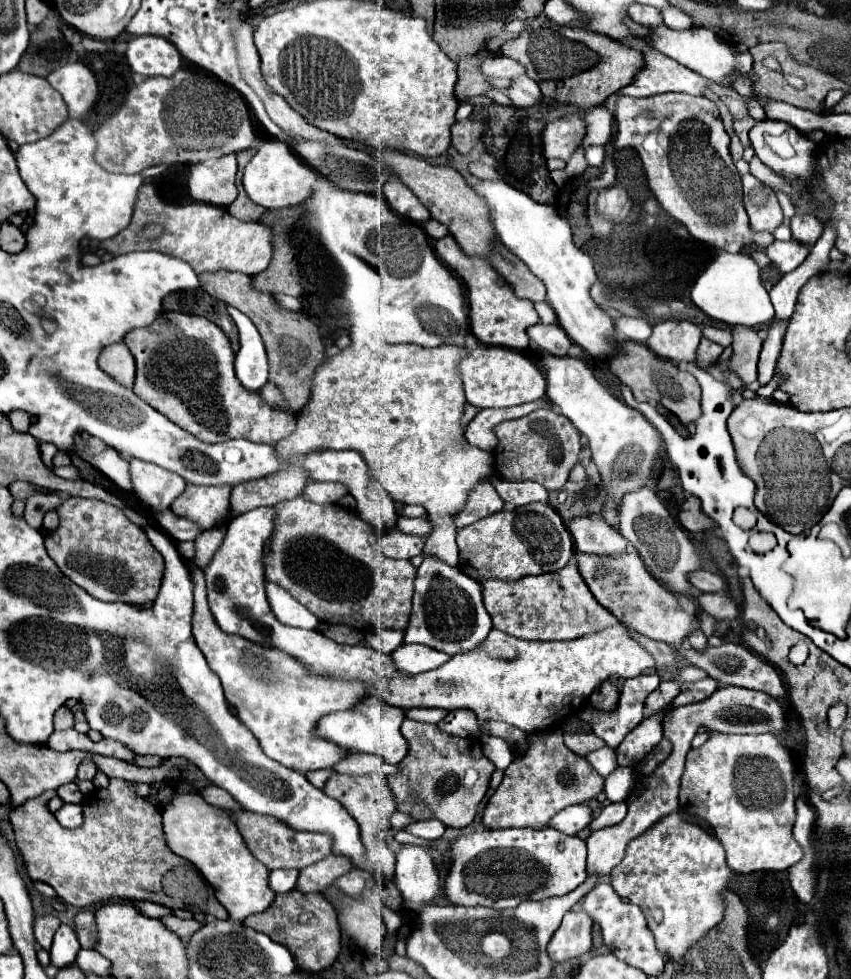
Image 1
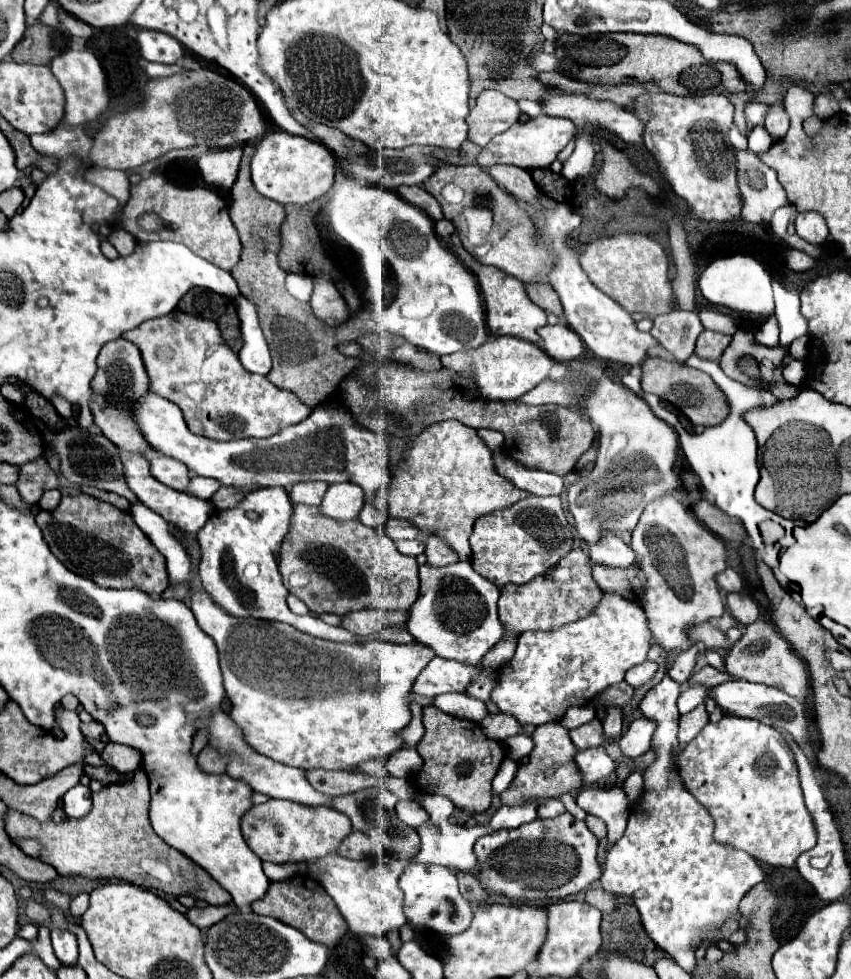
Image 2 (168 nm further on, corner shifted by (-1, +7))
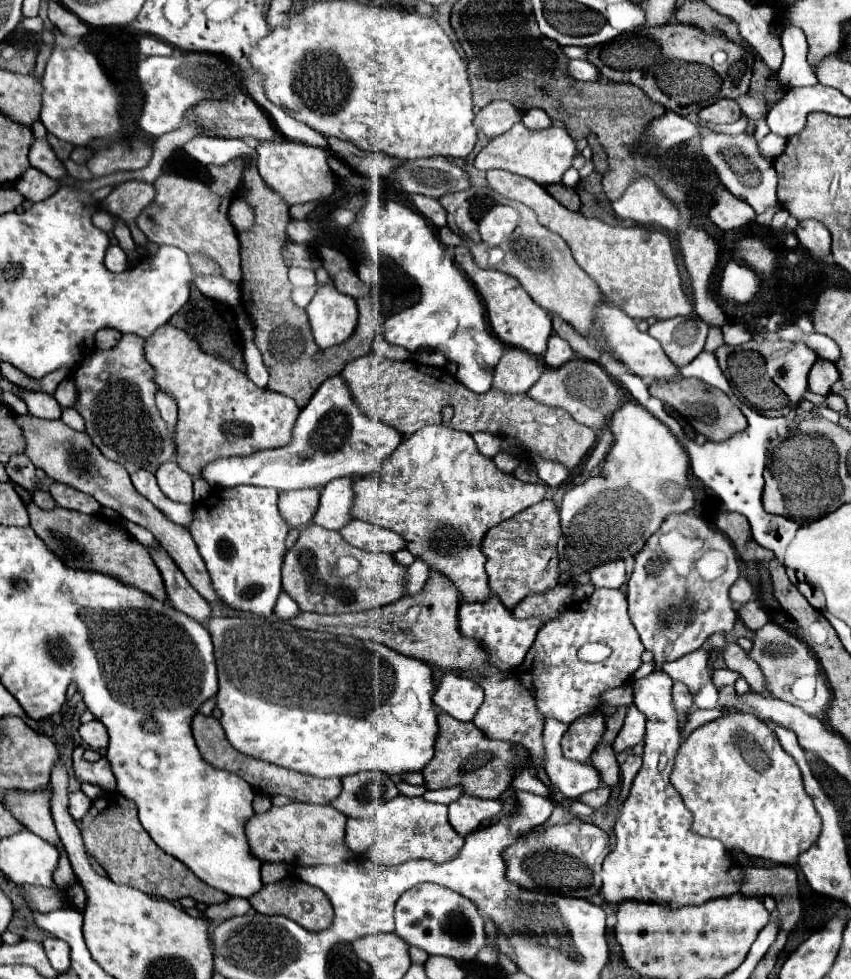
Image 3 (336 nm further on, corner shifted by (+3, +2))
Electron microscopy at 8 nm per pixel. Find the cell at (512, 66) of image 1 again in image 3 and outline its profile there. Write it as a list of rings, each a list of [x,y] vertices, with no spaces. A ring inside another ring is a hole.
[[[570,60],[566,68],[566,74],[574,80],[598,80],[596,72],[598,70],[592,68],[592,64],[586,60]]]

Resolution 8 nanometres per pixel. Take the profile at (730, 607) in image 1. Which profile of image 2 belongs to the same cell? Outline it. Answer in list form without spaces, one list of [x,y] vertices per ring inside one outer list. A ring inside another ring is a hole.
[[[740,591],[740,593],[728,593],[726,595],[726,609],[732,613],[732,617],[742,625],[750,625],[754,621],[760,619],[760,607],[758,603],[746,593],[746,591]]]

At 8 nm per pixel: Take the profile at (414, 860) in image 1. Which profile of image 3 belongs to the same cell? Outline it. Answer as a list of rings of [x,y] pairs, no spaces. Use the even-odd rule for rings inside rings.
[[[418,884],[410,888],[410,892],[404,892],[400,896],[400,900],[396,902],[396,934],[410,946],[418,946],[428,954],[450,956],[454,960],[474,960],[476,952],[486,944],[484,922],[476,904],[460,896],[458,892],[452,892],[450,888],[442,888],[438,884]]]

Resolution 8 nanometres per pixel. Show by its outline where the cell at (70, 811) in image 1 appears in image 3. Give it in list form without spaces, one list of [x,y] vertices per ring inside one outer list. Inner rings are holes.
[[[82,790],[72,792],[72,794],[68,796],[68,810],[70,810],[70,816],[72,816],[74,820],[82,820],[82,816],[88,812],[90,804],[92,804],[92,800],[90,800]]]

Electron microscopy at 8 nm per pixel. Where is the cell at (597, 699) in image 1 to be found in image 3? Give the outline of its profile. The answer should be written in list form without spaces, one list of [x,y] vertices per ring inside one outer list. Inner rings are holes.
[[[602,740],[596,746],[596,750],[592,754],[592,764],[598,768],[604,784],[614,786],[618,782],[620,768],[618,768],[618,762],[616,762],[616,754],[614,754],[614,750],[612,750],[612,746],[608,742]]]

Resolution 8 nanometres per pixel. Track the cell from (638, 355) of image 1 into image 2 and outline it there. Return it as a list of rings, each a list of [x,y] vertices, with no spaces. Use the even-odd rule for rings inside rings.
[[[648,357],[642,363],[642,389],[670,401],[672,405],[678,405],[678,409],[694,425],[704,425],[704,427],[720,425],[730,413],[730,407],[728,407],[724,393],[710,379],[710,375],[706,375],[698,369],[692,369],[688,365],[680,365],[676,361],[666,361],[660,357]]]

